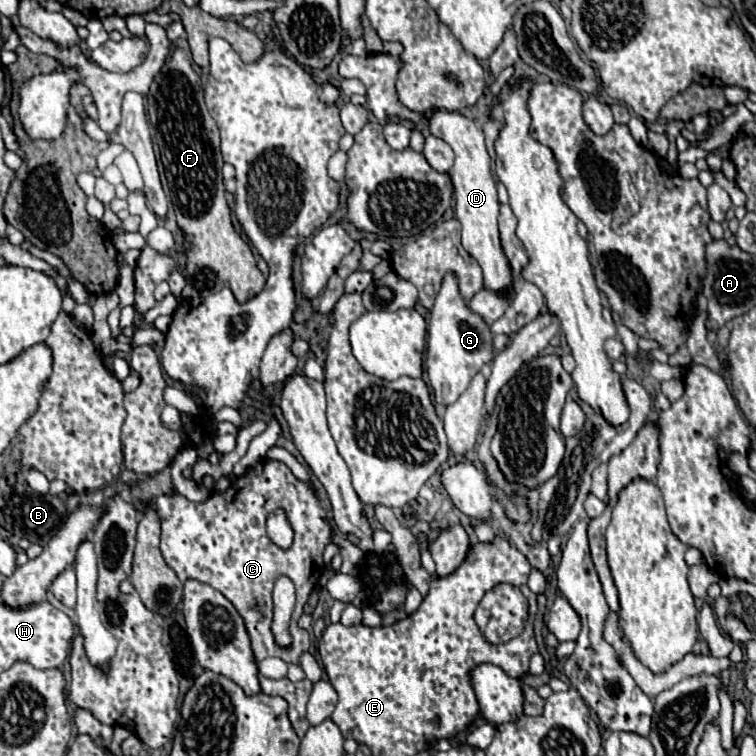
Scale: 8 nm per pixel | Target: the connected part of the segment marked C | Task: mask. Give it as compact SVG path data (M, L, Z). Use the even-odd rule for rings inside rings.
M261 459L245 475L235 477L227 491L213 491L201 503L189 501L177 491L155 497L155 509L157 501L161 517L161 553L177 577L181 581L189 577L209 583L235 605L245 621L245 629L251 639L251 651L257 663L265 657L281 657L287 663L299 663L299 653L309 649L309 633L305 629L299 631L297 619L303 613L309 593L325 571L323 549L331 543L333 535L333 527L327 521L327 511L319 503L311 483L297 479L281 461ZM275 509L285 511L293 529L293 543L289 549L275 549L275 543L267 537L267 517ZM281 575L293 581L297 593L295 611L289 623L289 633L293 637L289 647L279 647L271 633L271 593L275 581Z

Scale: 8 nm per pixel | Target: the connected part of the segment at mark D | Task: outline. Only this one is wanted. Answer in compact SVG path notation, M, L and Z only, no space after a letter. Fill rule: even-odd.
M445 111L433 113L433 117L429 119L429 129L435 137L443 139L455 153L455 165L449 177L453 183L455 213L463 227L463 247L479 261L483 269L485 287L497 293L507 291L513 285L513 273L499 243L499 231L497 231L499 201L497 201L497 187L491 175L489 153L485 149L483 131L475 125L473 119L461 113L445 113Z

